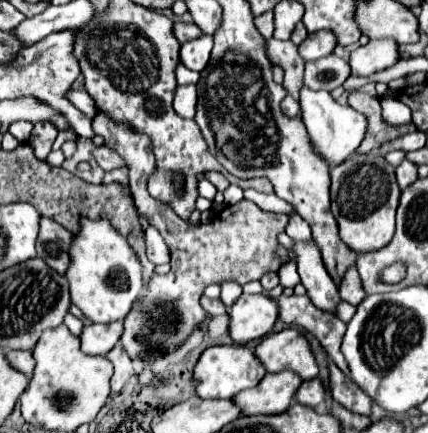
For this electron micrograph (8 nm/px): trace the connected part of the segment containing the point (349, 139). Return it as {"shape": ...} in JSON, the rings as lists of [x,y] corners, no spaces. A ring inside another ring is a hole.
{"shape":[[[307,87],[301,89],[299,103],[301,103],[301,119],[307,127],[311,147],[321,159],[325,159],[329,167],[341,165],[341,161],[347,161],[357,153],[357,147],[365,139],[365,129],[367,129],[367,121],[363,113],[355,111],[353,107],[339,105],[337,101],[331,99],[327,91],[311,91]]]}

